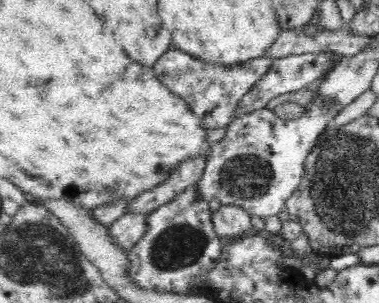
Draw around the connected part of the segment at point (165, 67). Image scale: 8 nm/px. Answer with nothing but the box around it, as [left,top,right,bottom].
[152,46,273,128]

